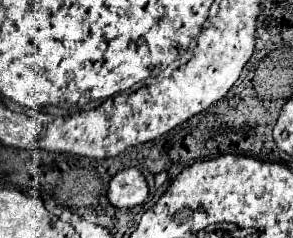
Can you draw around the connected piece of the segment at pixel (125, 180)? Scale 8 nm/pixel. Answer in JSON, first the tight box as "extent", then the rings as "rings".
{"extent":[107,168,147,208],"rings":[[[125,168],[117,172],[107,190],[107,198],[117,208],[133,208],[147,198],[145,176],[137,168]]]}

